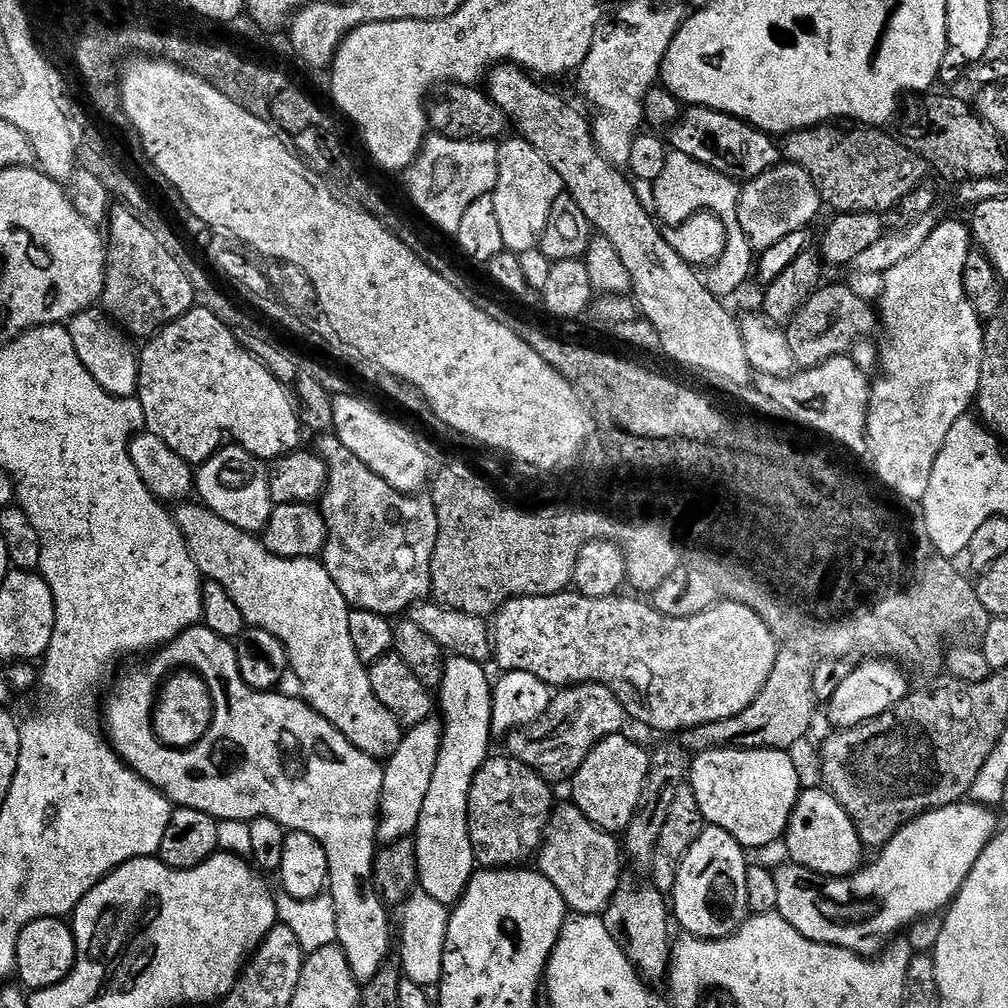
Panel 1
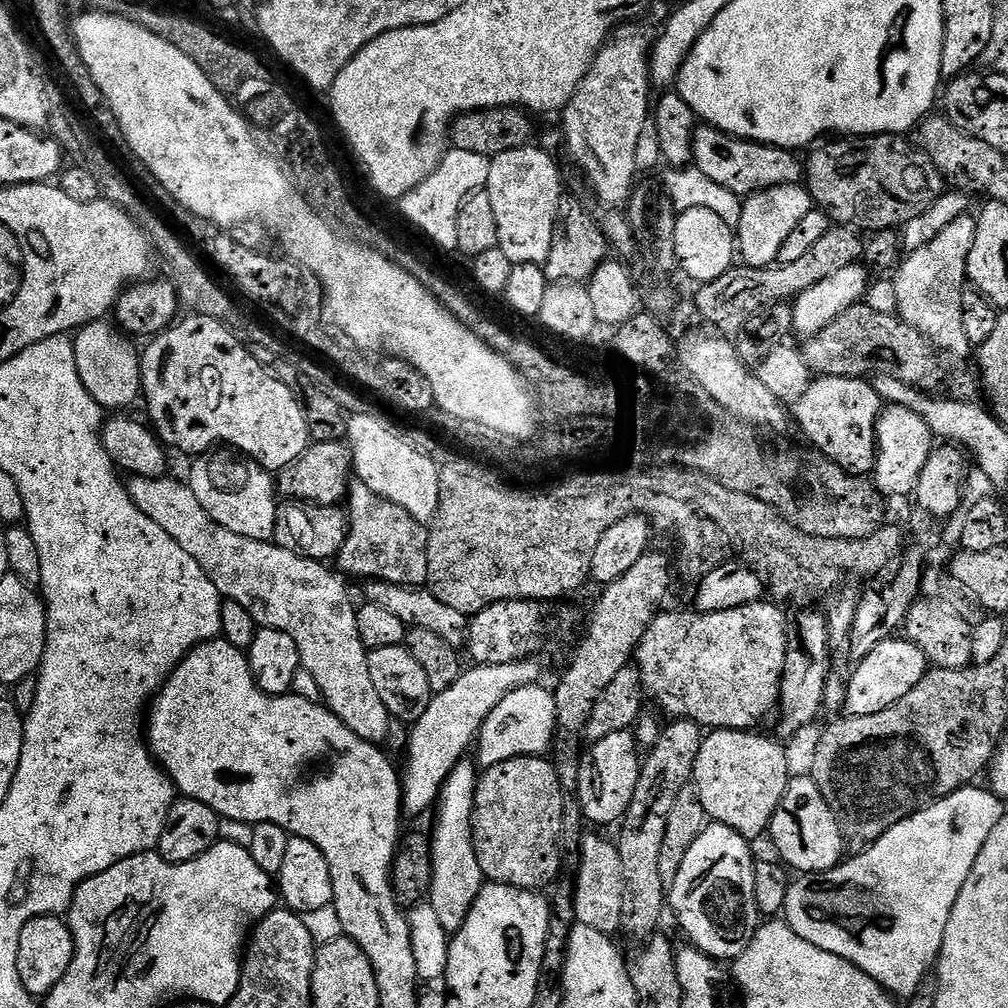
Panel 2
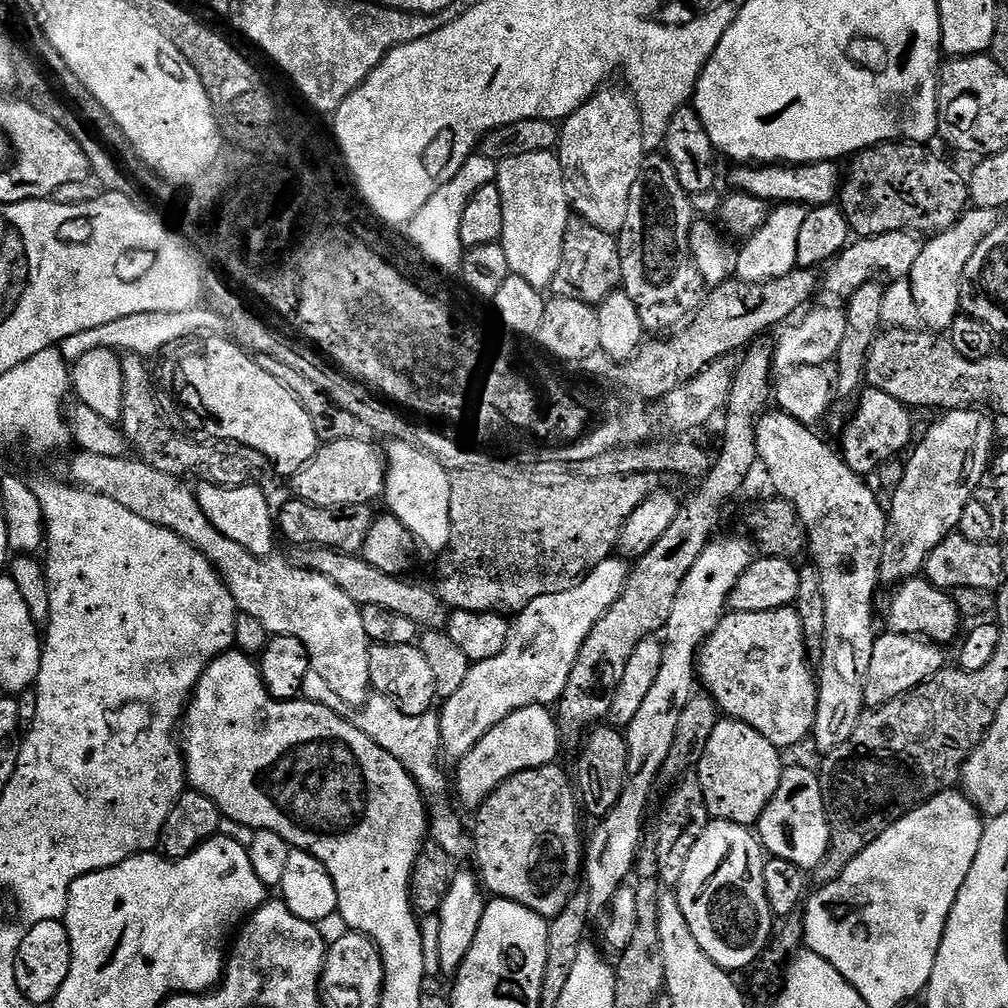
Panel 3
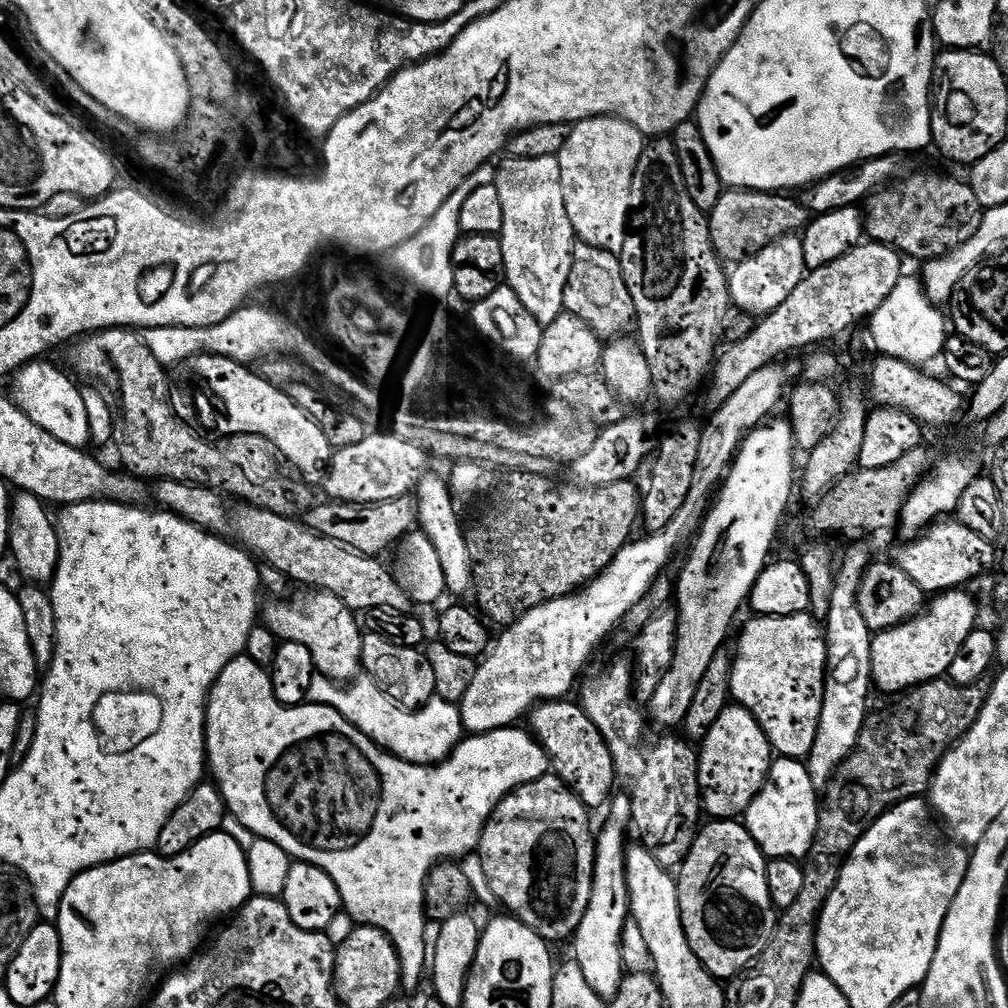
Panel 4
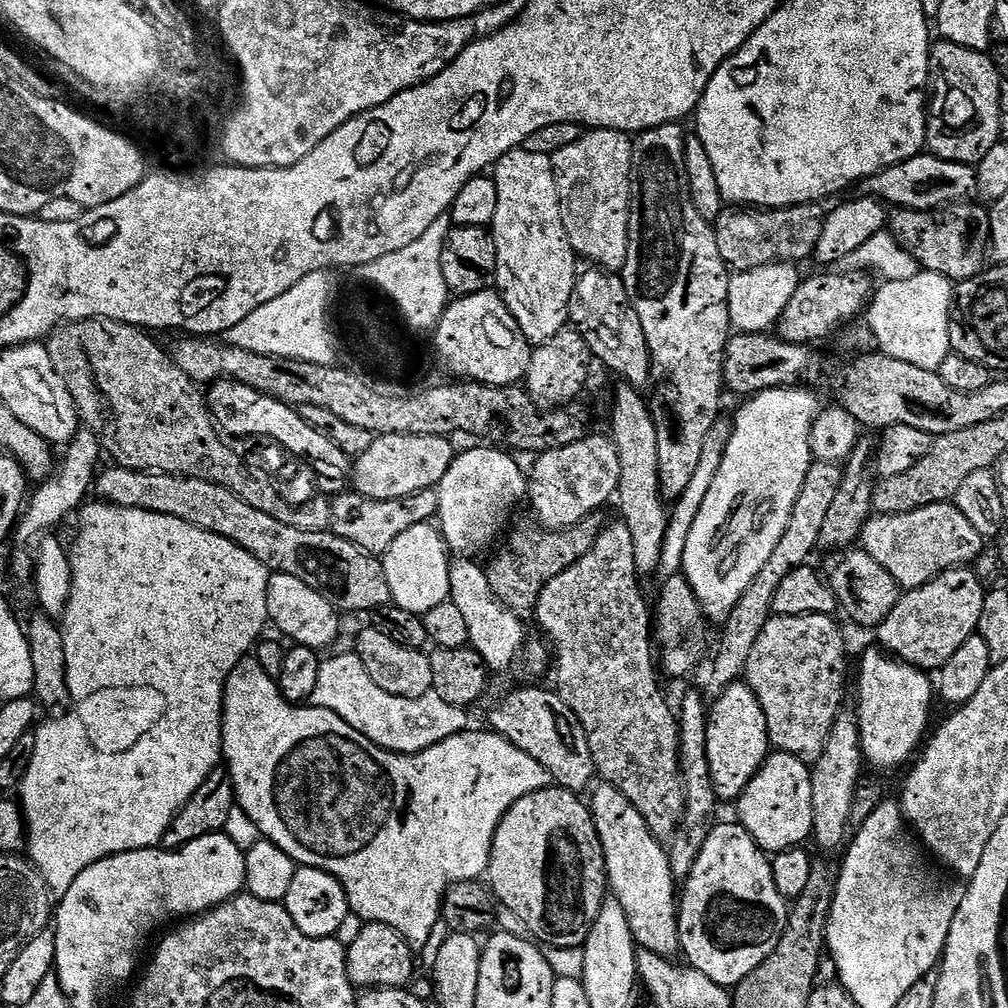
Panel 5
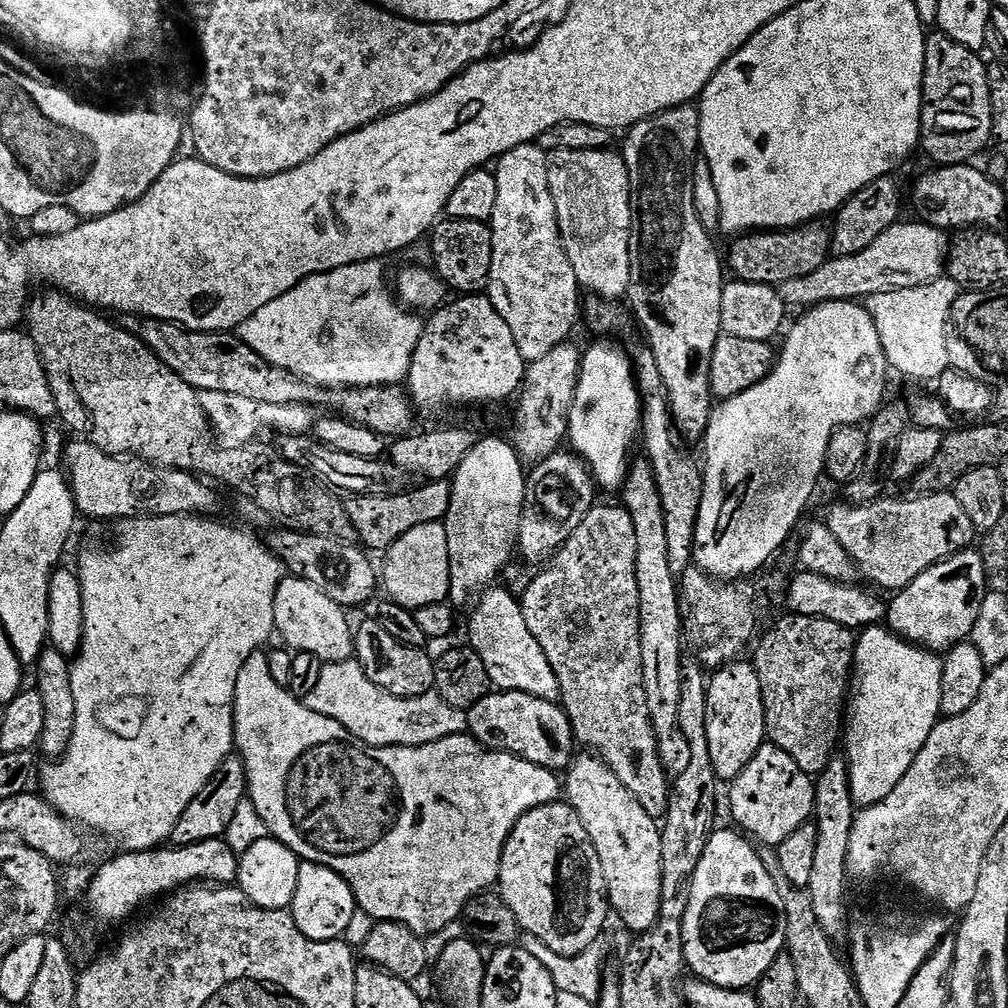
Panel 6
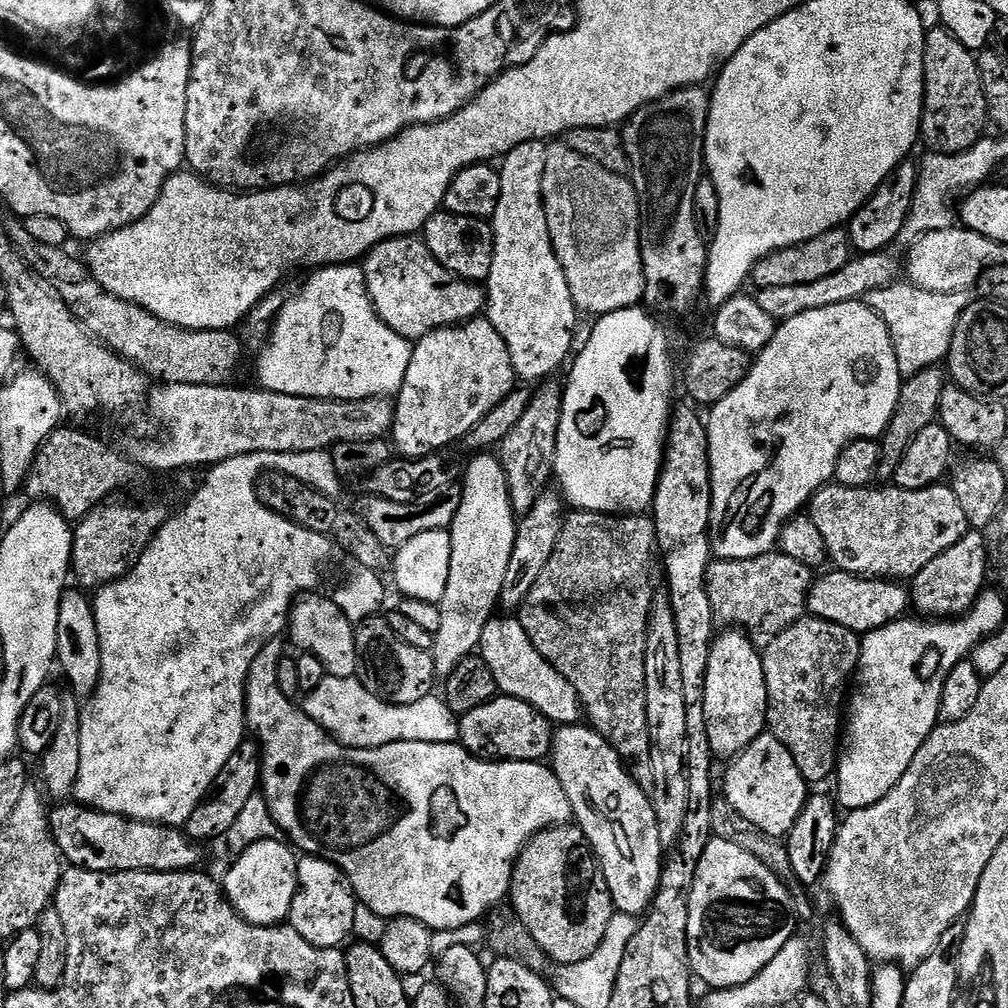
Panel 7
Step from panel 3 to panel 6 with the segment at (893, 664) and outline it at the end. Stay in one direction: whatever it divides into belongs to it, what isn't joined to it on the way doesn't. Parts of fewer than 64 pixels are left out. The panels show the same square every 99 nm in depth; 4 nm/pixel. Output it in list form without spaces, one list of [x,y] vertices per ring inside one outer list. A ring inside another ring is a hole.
[[[979,551],[955,552],[950,558],[930,566],[914,582],[895,593],[886,608],[886,624],[911,644],[919,644],[929,652],[947,653],[956,644],[963,644],[971,637],[983,599],[990,591],[990,577],[983,565]]]

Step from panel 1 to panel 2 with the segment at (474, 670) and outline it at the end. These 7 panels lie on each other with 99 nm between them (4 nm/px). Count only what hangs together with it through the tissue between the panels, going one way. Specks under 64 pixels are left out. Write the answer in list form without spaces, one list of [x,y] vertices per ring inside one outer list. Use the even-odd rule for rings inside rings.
[[[468,758],[459,760],[440,788],[440,798],[434,808],[436,829],[430,832],[432,842],[430,905],[449,934],[455,934],[462,926],[462,922],[466,922],[466,914],[470,914],[474,898],[478,898],[481,888],[486,883],[484,871],[478,866],[472,841],[472,815],[478,768],[473,761],[472,765],[470,760]]]

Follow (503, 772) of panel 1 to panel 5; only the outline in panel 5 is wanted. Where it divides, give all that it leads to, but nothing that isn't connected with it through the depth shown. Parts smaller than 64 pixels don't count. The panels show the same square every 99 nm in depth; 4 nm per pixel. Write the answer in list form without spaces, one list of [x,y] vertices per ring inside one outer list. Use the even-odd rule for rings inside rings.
[[[559,786],[526,794],[526,798],[518,798],[510,810],[506,810],[494,834],[492,857],[488,860],[486,873],[490,891],[501,905],[514,910],[530,926],[535,939],[544,946],[583,948],[610,892],[604,851],[592,810],[580,800],[583,799],[577,793]]]

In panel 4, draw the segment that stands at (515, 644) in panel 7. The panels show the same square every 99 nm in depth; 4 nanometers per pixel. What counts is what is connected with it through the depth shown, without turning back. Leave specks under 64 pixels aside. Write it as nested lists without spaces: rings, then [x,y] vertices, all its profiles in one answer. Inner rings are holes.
[[[426,474],[414,489],[414,499],[418,509],[418,524],[423,534],[437,551],[442,570],[445,572],[445,586],[449,593],[464,596],[473,591],[472,587],[472,559],[468,549],[468,537],[465,525],[460,525],[456,517],[456,504],[454,493],[449,481],[440,476]]]

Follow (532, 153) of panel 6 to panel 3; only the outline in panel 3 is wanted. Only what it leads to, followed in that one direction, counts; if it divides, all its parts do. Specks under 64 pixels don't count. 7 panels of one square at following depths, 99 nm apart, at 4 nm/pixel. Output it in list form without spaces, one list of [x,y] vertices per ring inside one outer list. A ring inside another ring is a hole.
[[[555,151],[538,154],[518,154],[518,158],[499,161],[494,183],[502,194],[502,238],[506,250],[506,262],[512,267],[511,275],[521,276],[539,290],[551,289],[562,262],[562,242],[566,238],[566,226],[570,219],[568,191],[559,155]]]

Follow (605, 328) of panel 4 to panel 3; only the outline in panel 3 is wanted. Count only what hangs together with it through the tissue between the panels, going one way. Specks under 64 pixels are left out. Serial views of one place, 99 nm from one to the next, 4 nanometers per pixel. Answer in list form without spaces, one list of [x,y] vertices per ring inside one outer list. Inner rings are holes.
[[[569,219],[566,238],[562,242],[562,262],[558,266],[558,274],[554,278],[551,291],[556,296],[599,306],[620,287],[620,246],[617,237],[606,230],[598,230],[598,226],[585,220]]]

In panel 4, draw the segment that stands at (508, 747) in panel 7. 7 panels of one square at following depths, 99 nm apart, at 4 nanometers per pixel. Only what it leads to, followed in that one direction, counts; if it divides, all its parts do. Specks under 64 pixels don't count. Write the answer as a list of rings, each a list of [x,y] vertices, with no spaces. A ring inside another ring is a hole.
[[[567,699],[545,700],[531,709],[531,731],[548,755],[550,768],[562,782],[566,782],[580,801],[590,810],[602,807],[612,800],[618,775],[612,751],[604,741],[601,728],[584,712],[579,703],[567,704]]]

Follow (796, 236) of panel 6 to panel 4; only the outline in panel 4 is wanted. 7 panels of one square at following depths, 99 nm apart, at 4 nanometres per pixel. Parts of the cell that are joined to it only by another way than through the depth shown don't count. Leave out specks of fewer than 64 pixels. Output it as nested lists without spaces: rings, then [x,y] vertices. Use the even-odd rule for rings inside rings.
[[[728,188],[721,194],[718,198],[718,206],[714,206],[712,211],[707,213],[712,245],[721,261],[735,266],[740,261],[748,260],[754,254],[758,254],[778,238],[799,233],[807,225],[810,213],[799,199],[791,200],[788,196],[791,195],[779,192],[756,192],[753,188]]]

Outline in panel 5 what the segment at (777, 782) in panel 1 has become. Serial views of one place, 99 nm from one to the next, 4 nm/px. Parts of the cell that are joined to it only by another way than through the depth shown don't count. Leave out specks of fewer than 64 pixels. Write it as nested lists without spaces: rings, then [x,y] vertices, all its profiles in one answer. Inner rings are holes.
[[[747,683],[731,684],[721,696],[715,697],[708,717],[708,737],[706,738],[706,754],[710,762],[710,778],[714,782],[714,790],[721,801],[735,802],[750,786],[750,782],[758,774],[758,770],[770,755],[768,727],[762,706],[758,698],[748,689]]]

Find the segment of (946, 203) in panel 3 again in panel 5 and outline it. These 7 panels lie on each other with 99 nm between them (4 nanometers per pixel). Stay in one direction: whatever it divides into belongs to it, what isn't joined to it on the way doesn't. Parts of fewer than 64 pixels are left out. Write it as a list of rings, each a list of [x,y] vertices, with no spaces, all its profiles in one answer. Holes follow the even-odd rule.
[[[983,203],[949,204],[934,212],[915,212],[896,208],[890,216],[890,231],[894,239],[914,257],[925,272],[942,274],[947,280],[969,280],[983,272],[989,263],[992,243],[992,217]]]

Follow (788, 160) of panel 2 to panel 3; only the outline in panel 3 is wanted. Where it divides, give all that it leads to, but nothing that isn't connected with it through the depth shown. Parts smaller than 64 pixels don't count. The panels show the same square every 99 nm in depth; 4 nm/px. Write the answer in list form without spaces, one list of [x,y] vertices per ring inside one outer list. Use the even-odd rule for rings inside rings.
[[[820,160],[817,164],[762,164],[736,166],[732,172],[731,187],[754,198],[767,200],[769,205],[803,204],[811,210],[827,204],[836,204],[842,183],[841,165],[834,160]]]

